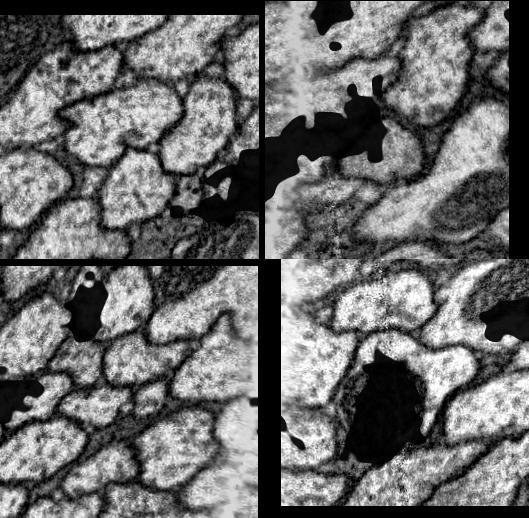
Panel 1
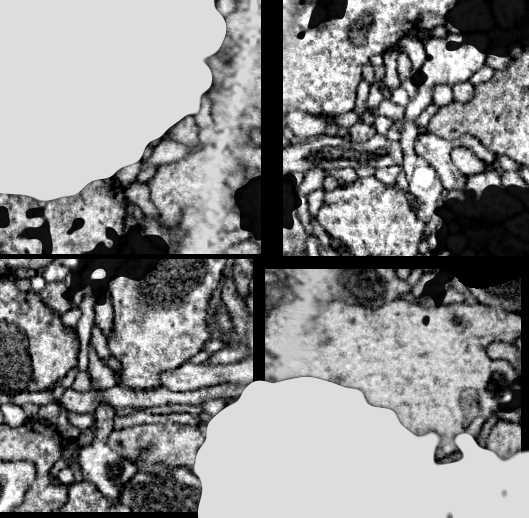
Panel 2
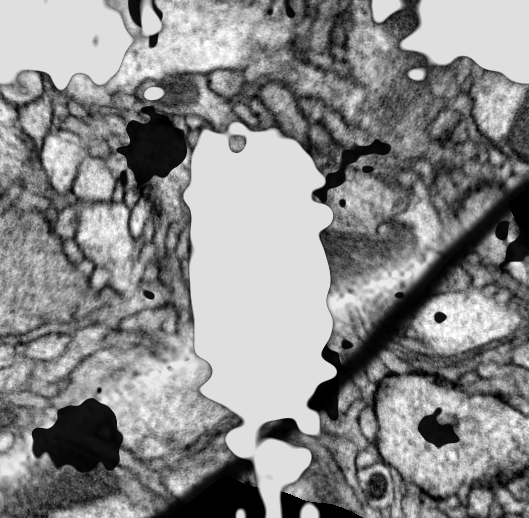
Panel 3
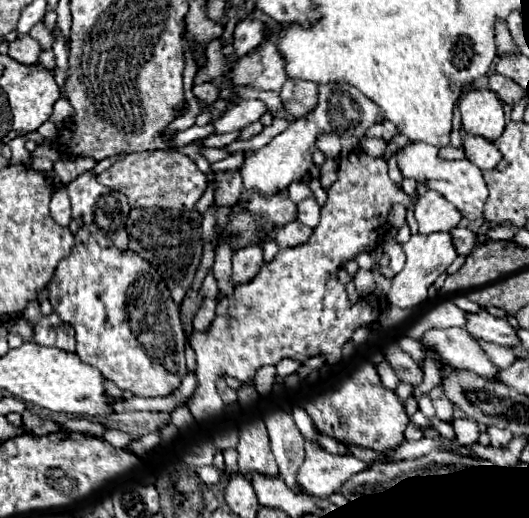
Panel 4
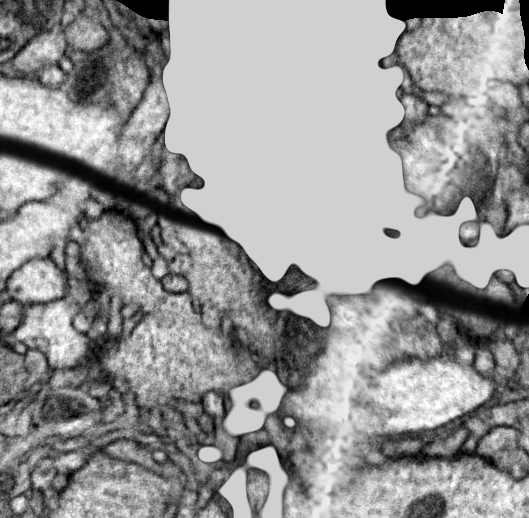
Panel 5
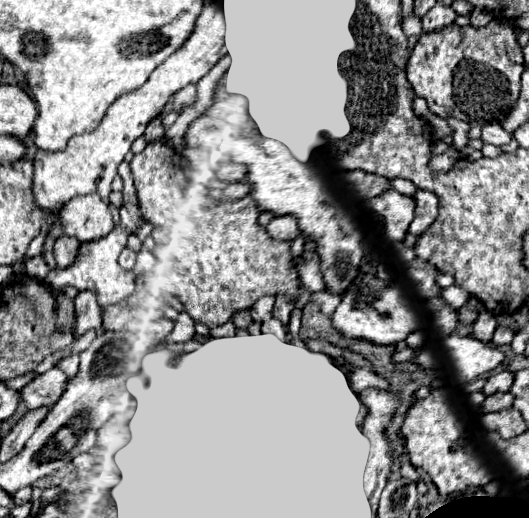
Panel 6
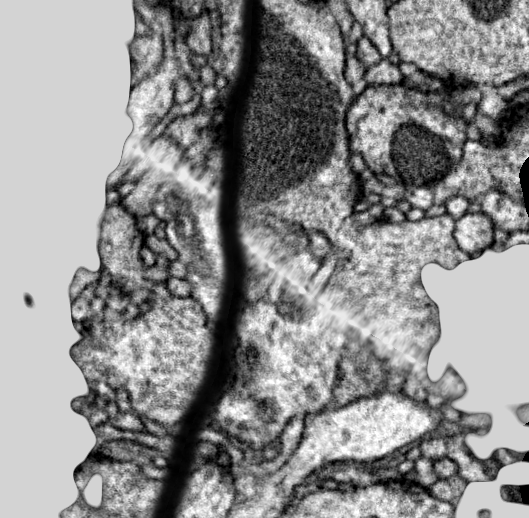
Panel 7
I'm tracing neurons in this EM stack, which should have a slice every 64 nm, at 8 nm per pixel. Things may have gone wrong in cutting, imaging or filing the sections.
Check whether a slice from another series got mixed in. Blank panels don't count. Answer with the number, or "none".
1

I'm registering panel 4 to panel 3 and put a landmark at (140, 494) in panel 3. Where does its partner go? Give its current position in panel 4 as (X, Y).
(377, 487)

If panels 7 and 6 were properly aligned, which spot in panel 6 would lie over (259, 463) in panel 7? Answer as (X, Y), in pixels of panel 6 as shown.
(377, 372)

